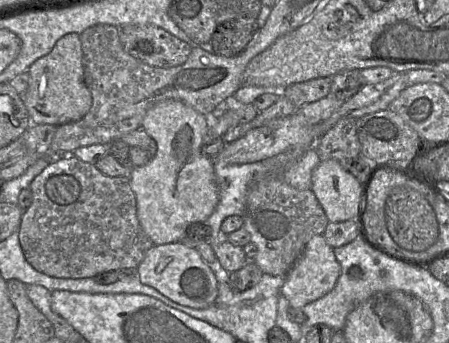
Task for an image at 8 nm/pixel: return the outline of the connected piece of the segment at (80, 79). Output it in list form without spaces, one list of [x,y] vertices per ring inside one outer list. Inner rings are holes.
[[[68,33],[61,37],[52,51],[36,60],[27,72],[30,84],[24,95],[21,95],[29,112],[33,124],[62,124],[76,122],[82,119],[91,109],[92,95],[84,80],[83,51],[80,36],[77,33]]]

